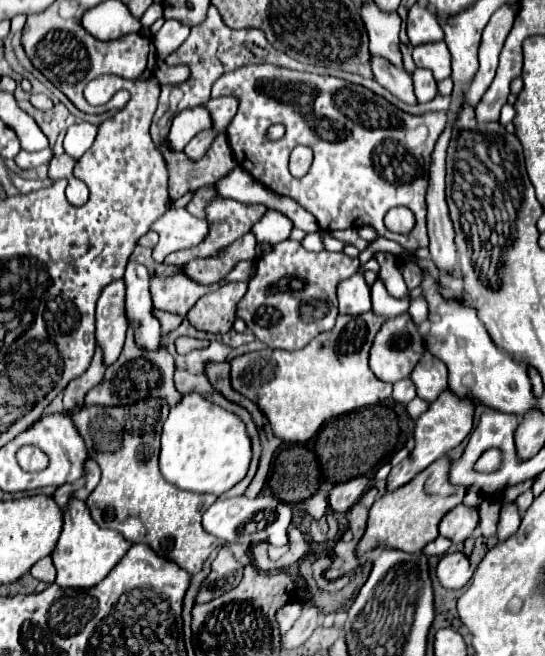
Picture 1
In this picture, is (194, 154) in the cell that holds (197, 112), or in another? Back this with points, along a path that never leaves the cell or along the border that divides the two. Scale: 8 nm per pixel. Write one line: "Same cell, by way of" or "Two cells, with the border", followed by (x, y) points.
Two cells, with the border (183, 152), (186, 145), (198, 133), (213, 128)

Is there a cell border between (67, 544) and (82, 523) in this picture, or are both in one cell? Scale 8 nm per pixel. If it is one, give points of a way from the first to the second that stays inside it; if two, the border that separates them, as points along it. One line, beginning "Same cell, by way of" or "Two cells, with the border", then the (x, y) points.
Same cell, by way of (74, 534)

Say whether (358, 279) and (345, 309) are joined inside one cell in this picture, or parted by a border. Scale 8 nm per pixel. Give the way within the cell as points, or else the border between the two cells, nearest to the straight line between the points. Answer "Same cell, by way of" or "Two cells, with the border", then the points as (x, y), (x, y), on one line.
Same cell, by way of (343, 304)

